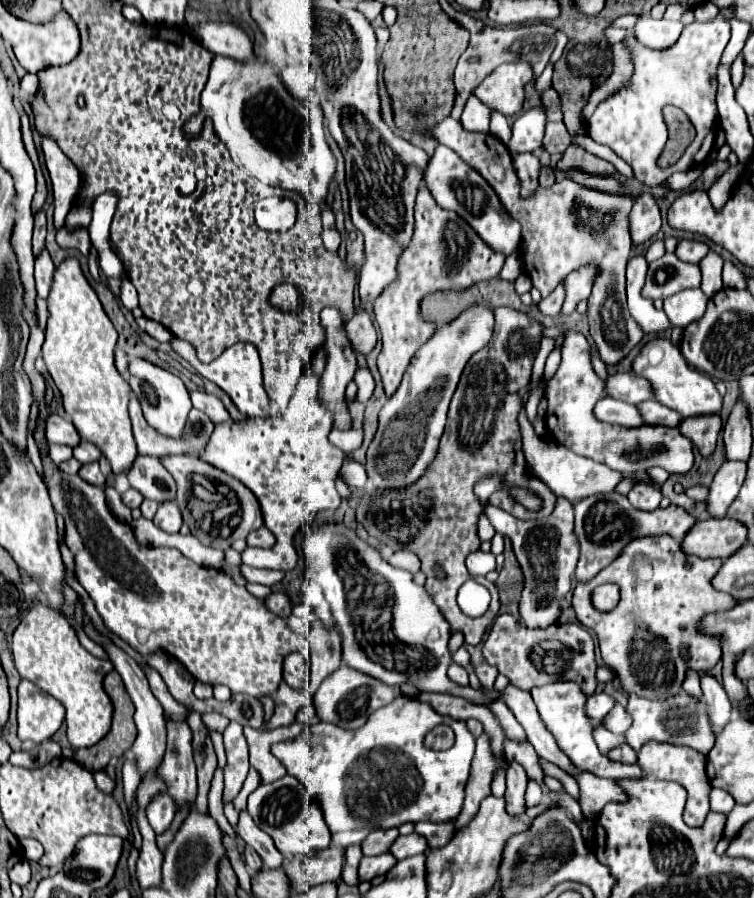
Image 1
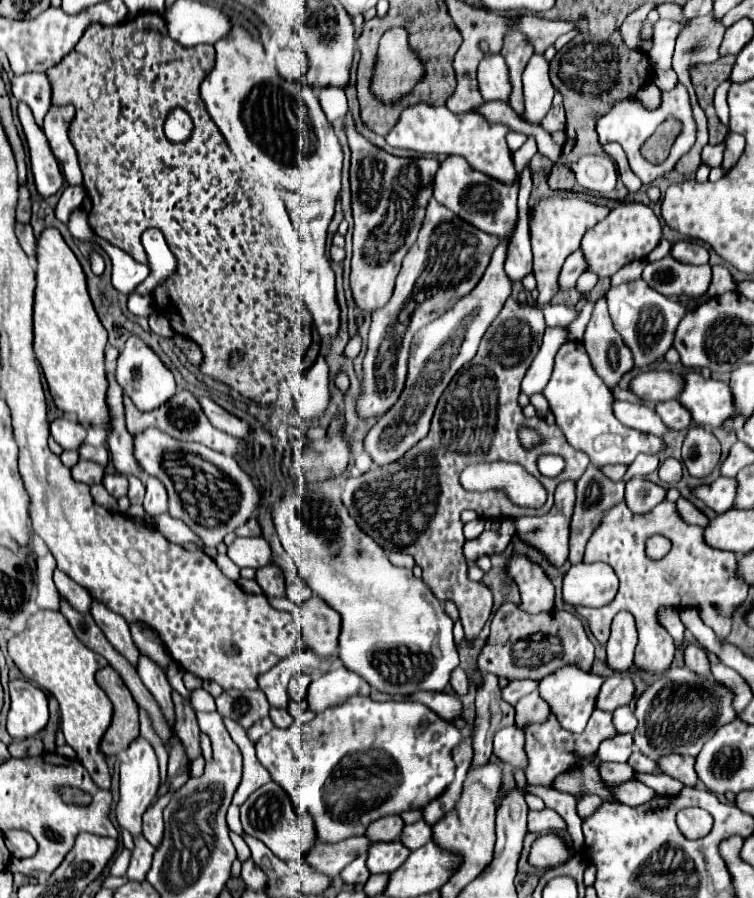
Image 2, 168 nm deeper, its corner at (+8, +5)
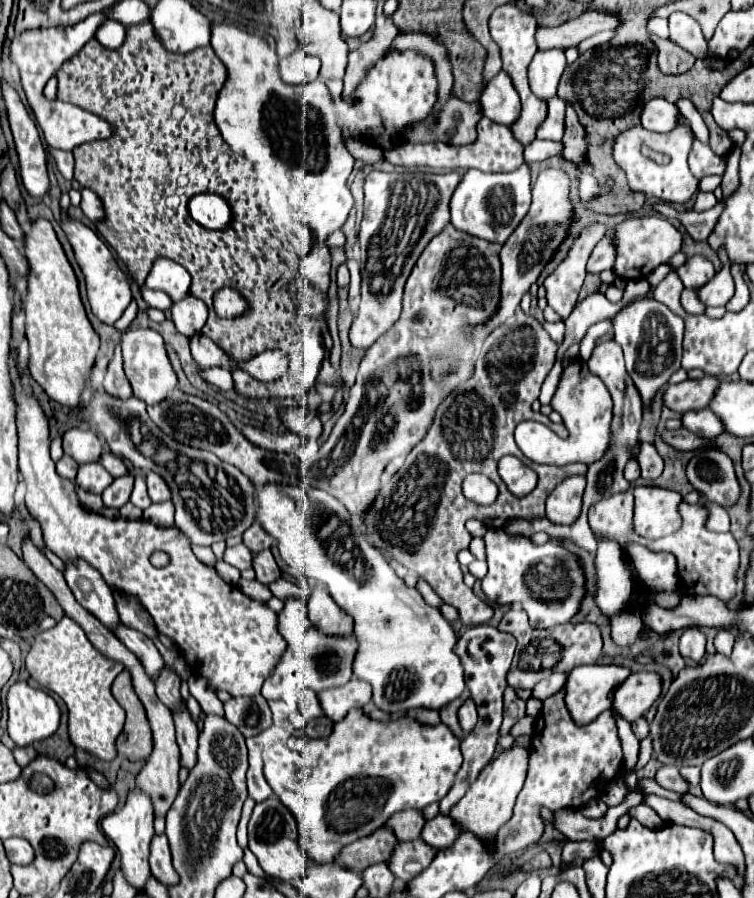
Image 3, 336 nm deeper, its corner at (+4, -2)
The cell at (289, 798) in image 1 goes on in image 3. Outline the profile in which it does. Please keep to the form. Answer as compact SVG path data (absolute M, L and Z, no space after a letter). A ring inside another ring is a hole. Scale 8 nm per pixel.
M274 795L268 801L262 801L254 807L254 813L248 823L250 851L256 855L260 867L270 875L282 881L296 881L306 873L306 857L298 845L298 823L292 817L292 811L286 809L280 799Z

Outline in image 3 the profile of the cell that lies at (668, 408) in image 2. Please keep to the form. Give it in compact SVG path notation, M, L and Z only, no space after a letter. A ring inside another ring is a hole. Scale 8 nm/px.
M702 409L702 411L688 411L682 417L682 423L688 431L696 433L698 437L718 437L722 433L726 433L724 423L720 421L720 417L716 417L716 413L712 413L710 409Z

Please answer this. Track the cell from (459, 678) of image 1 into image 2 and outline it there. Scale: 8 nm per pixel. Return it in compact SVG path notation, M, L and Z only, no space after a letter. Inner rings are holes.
M456 668L456 670L452 672L450 684L452 684L452 688L454 688L454 692L456 692L458 696L466 694L466 692L468 692L468 678L466 678L466 672L464 672L462 668Z

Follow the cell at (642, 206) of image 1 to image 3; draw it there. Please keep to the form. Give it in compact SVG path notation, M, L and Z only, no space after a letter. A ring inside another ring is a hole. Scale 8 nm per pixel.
M630 217L616 225L616 247L618 257L614 263L614 273L626 279L642 279L648 277L658 265L668 261L674 253L680 251L682 235L674 229L674 225L664 217Z

